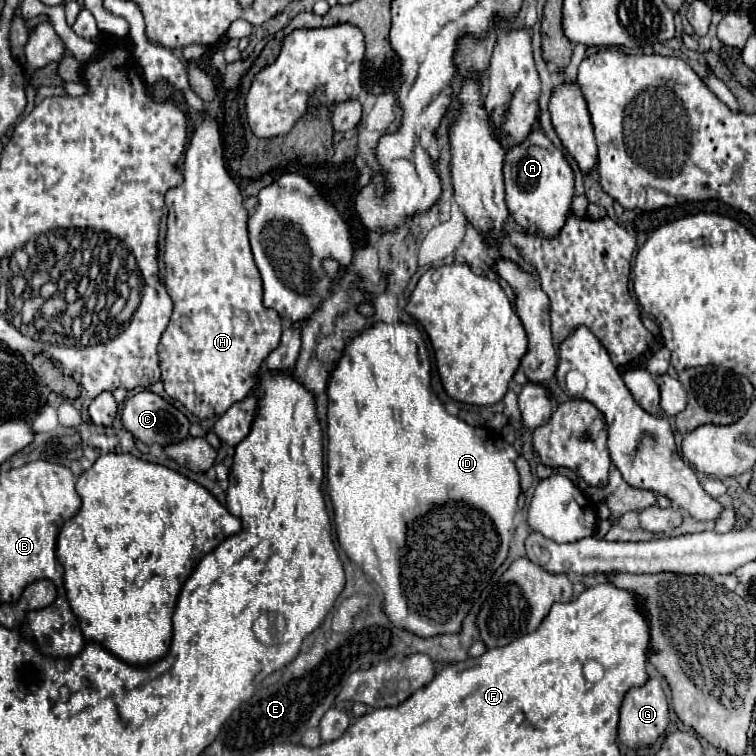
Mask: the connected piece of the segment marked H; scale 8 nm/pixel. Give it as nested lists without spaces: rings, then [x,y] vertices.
[[[206,116],[194,130],[192,140],[188,144],[188,150],[184,154],[184,184],[168,190],[166,194],[166,206],[168,206],[168,232],[166,232],[166,248],[164,248],[164,264],[166,264],[166,276],[164,276],[164,286],[174,302],[174,314],[170,318],[170,324],[166,328],[166,332],[162,334],[160,346],[158,346],[159,365],[161,370],[161,382],[164,384],[166,394],[172,400],[178,400],[188,412],[192,412],[196,418],[204,420],[204,418],[218,418],[220,414],[224,414],[232,404],[242,402],[254,388],[256,388],[256,374],[260,374],[262,362],[264,358],[276,350],[276,346],[280,346],[280,334],[282,334],[282,320],[278,318],[278,314],[274,310],[266,310],[262,306],[262,278],[260,272],[254,264],[252,252],[250,252],[250,244],[248,244],[248,230],[246,230],[246,220],[248,214],[242,206],[242,194],[236,181],[231,177],[227,170],[227,166],[223,156],[223,143],[218,132],[218,124]]]

